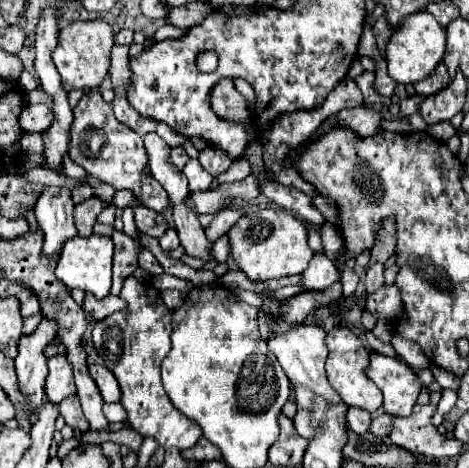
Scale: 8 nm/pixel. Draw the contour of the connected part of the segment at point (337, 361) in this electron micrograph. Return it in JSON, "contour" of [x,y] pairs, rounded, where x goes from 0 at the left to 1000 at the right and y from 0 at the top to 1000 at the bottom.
{"contour":[[[725,697],[725,701],[712,701],[712,705],[699,709],[695,739],[699,739],[695,799],[699,799],[699,812],[704,812],[708,829],[725,842],[725,850],[742,868],[763,868],[763,872],[785,876],[785,880],[806,876],[814,868],[814,838],[776,799],[776,791],[785,782],[785,761],[789,761],[776,731],[751,705]]]}

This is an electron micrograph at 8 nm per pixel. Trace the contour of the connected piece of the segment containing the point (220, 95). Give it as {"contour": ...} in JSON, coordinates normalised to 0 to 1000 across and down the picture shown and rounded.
{"contour":[[[490,167],[469,171],[452,192],[452,231],[478,256],[520,261],[533,252],[525,209],[503,192]]]}

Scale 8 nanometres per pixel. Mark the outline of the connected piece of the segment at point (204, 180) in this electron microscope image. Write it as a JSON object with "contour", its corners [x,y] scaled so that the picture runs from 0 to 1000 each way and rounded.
{"contour":[[[405,342],[392,363],[388,363],[401,380],[401,393],[405,393],[405,410],[418,410],[418,406],[448,406],[448,393],[452,393],[452,376],[422,350],[422,342]]]}

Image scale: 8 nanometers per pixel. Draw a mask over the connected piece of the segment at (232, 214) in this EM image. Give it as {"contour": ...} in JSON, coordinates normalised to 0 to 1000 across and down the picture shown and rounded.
{"contour":[[[490,444],[469,449],[469,453],[456,462],[452,479],[439,487],[439,509],[448,509],[452,517],[461,517],[469,504],[482,500],[482,491],[486,491],[486,487],[499,479],[499,470],[507,470],[512,462],[516,462],[512,449],[490,449]]]}

